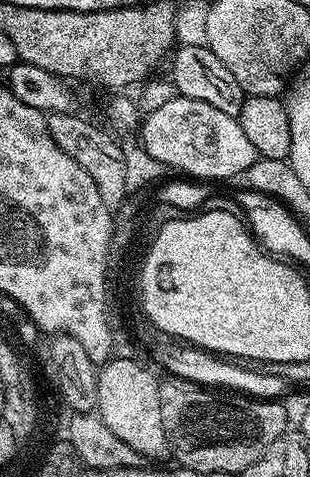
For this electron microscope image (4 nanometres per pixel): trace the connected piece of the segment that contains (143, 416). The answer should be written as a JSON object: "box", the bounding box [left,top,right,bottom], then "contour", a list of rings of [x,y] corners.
{"box":[97,357,172,460],"contour":[[[112,357],[98,368],[97,414],[113,434],[121,437],[125,445],[137,449],[144,460],[163,459],[170,456],[172,450],[161,421],[160,380],[154,379],[139,362],[138,358],[123,360]]]}

